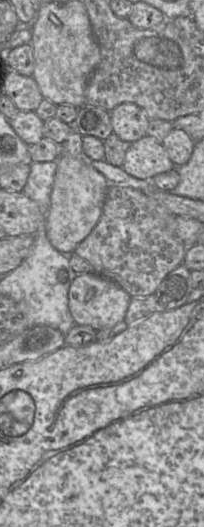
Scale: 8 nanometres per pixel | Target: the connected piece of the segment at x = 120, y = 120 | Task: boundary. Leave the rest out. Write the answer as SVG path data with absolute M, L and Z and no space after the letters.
M122 103L110 111L113 132L123 141L133 143L147 135L150 119L134 103Z

